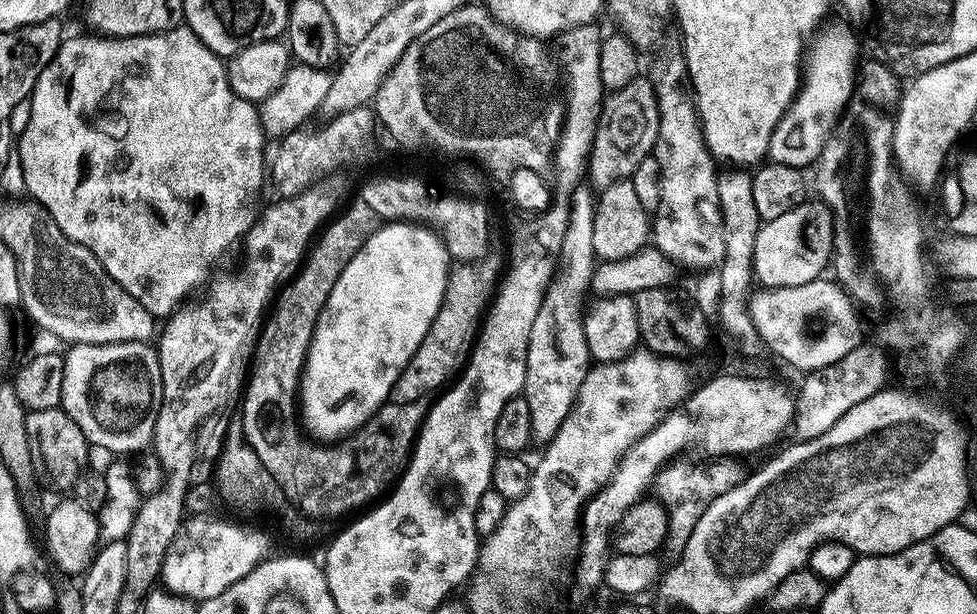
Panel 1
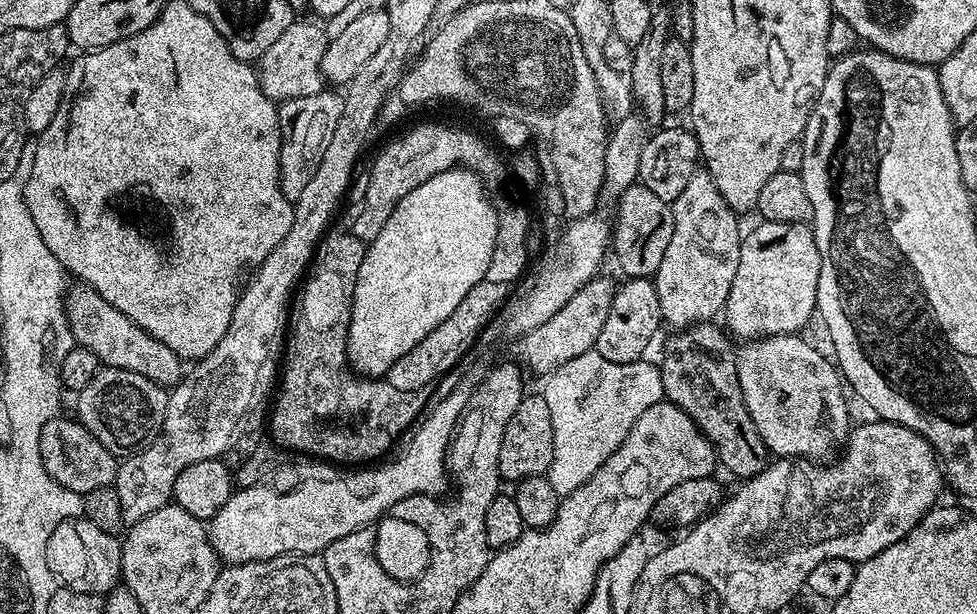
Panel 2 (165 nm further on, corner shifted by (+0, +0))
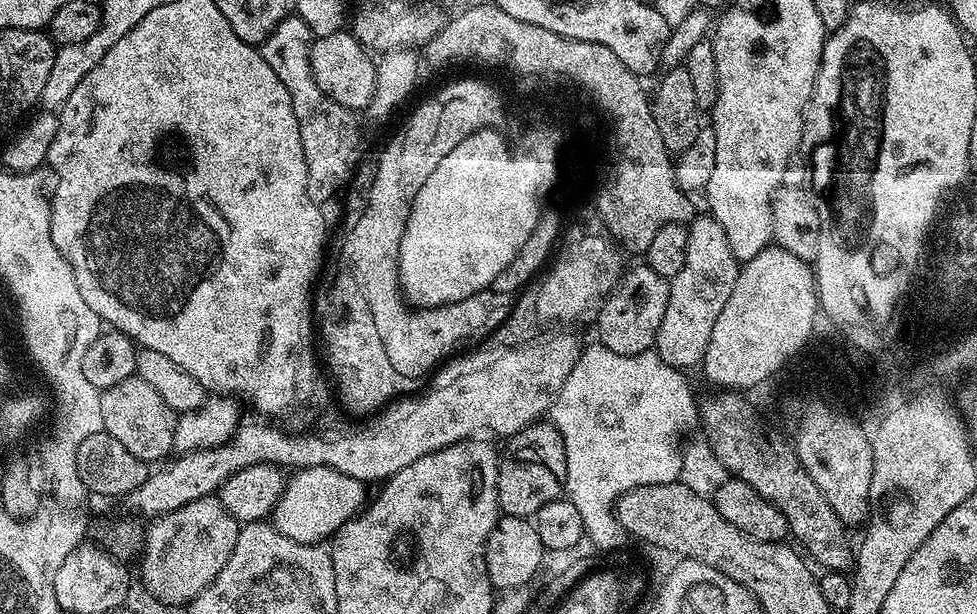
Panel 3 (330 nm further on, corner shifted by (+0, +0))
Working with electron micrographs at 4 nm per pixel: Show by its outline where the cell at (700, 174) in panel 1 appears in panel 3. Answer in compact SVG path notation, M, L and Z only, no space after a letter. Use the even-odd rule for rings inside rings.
M711 214L697 215L687 225L688 241L686 242L686 262L682 262L682 270L671 277L670 298L666 302L666 314L662 318L662 326L656 335L654 351L670 366L681 370L689 370L701 363L704 352L708 349L710 333L714 331L714 322L718 314L722 314L722 306L726 306L730 294L734 290L734 282L740 277L741 265L738 263L734 250L730 250L730 242L726 238L726 230Z

